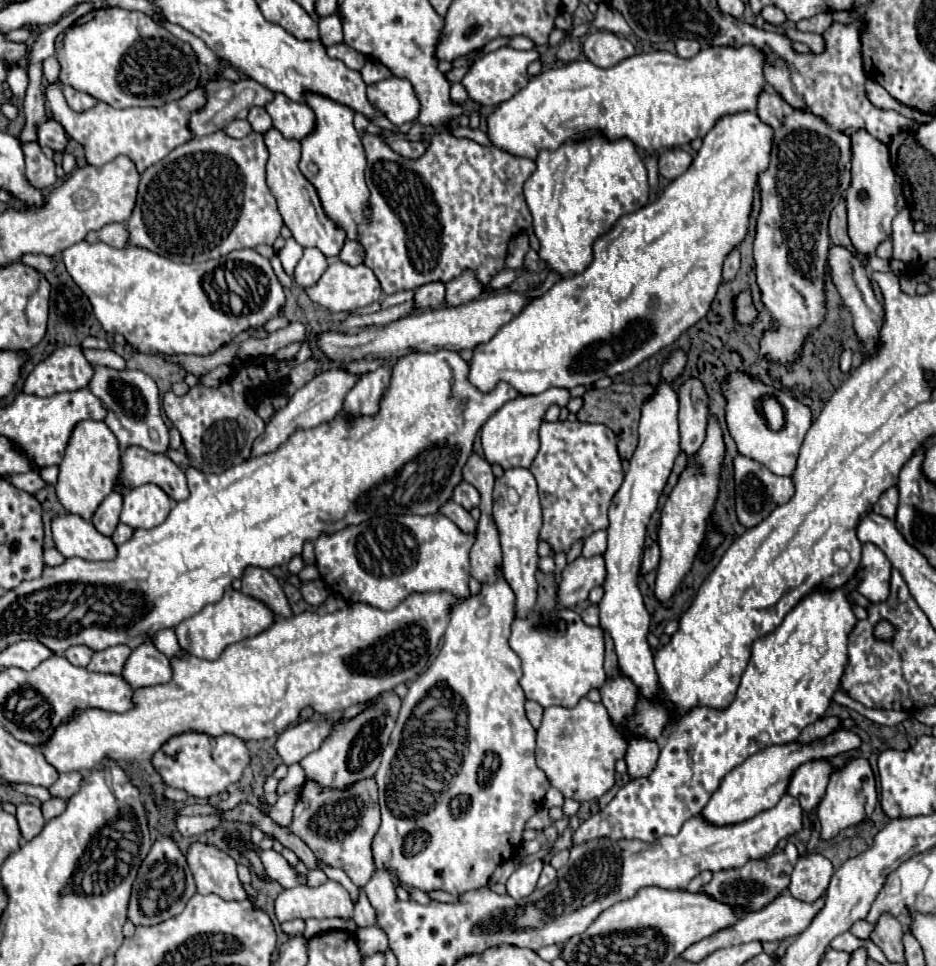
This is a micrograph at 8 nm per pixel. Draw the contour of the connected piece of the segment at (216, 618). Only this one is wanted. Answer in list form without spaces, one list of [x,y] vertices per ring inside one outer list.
[[[227,587],[221,601],[211,603],[203,607],[197,615],[181,621],[175,627],[175,633],[177,633],[179,645],[185,647],[185,651],[189,651],[191,655],[197,655],[201,659],[217,659],[217,655],[221,655],[225,647],[239,643],[241,639],[263,633],[265,629],[273,625],[273,621],[275,621],[275,613],[263,601],[243,595],[241,591],[235,591],[233,587]]]

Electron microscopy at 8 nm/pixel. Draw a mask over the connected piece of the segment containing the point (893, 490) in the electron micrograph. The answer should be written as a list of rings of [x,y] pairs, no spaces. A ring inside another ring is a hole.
[[[889,487],[889,489],[879,497],[879,501],[875,503],[873,511],[875,511],[875,513],[879,513],[879,515],[883,515],[883,517],[895,519],[897,499],[899,499],[899,491],[897,491],[897,487]]]

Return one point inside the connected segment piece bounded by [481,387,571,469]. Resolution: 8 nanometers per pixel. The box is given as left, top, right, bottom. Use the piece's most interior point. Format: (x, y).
(510, 438)

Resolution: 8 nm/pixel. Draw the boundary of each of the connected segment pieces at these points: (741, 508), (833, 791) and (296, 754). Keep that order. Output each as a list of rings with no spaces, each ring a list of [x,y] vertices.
[[[737,455],[733,459],[733,469],[735,469],[735,505],[737,505],[737,517],[739,517],[739,523],[743,527],[755,527],[777,505],[787,503],[793,497],[793,493],[795,493],[791,477],[773,475],[765,465],[757,463],[755,459],[749,459],[745,455]]]
[[[851,757],[843,767],[831,773],[827,793],[817,807],[817,815],[821,823],[821,837],[829,839],[845,827],[859,825],[861,821],[869,819],[875,805],[877,805],[877,789],[875,789],[875,775],[873,775],[871,765],[863,757]]]
[[[299,721],[277,737],[275,751],[279,753],[285,765],[299,763],[305,755],[321,747],[329,731],[331,725],[325,721]]]

